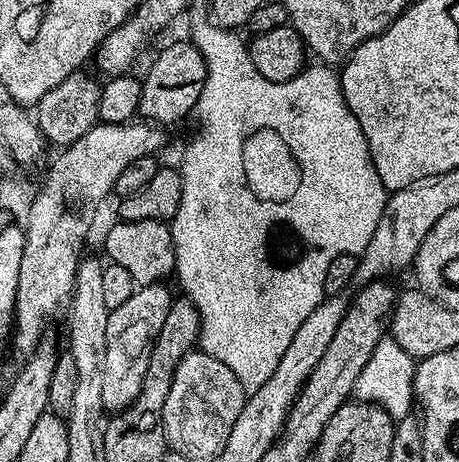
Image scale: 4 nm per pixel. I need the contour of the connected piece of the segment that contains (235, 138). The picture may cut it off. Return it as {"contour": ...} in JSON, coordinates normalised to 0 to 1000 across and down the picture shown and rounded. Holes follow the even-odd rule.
{"contour":[[[451,37],[436,39],[418,56],[414,74],[416,91],[427,97],[431,113],[440,113],[440,130],[449,130],[449,173],[440,190],[440,208],[431,208],[431,225],[423,240],[423,255],[436,262],[436,275],[427,281],[427,301],[401,325],[392,342],[388,366],[397,381],[397,442],[388,459],[370,476],[375,494],[375,517],[379,519],[379,550],[383,554],[383,582],[379,587],[381,608],[392,608],[399,634],[412,652],[427,662],[436,680],[436,729],[431,734],[434,755],[447,766],[466,771],[466,779],[484,779],[510,814],[529,831],[534,846],[560,844],[588,814],[597,814],[597,797],[606,797],[606,779],[614,779],[614,762],[632,753],[632,736],[641,736],[641,719],[649,719],[658,693],[693,667],[693,658],[706,652],[706,617],[710,615],[710,580],[719,580],[734,554],[747,550],[786,552],[806,528],[806,511],[815,511],[815,494],[824,494],[824,476],[832,476],[832,459],[845,439],[847,413],[837,409],[832,390],[815,364],[810,342],[802,333],[802,305],[789,286],[789,268],[763,242],[763,234],[749,214],[749,201],[741,188],[739,158],[715,139],[664,141],[647,169],[634,169],[621,177],[580,173],[562,147],[553,147],[549,110],[538,89],[521,82],[514,65],[497,65],[490,56],[473,56],[468,48]],[[571,290],[588,290],[610,303],[619,316],[641,372],[641,411],[619,429],[593,429],[584,420],[562,416],[562,390],[571,390],[571,377],[562,385],[562,338],[571,359]]]}

